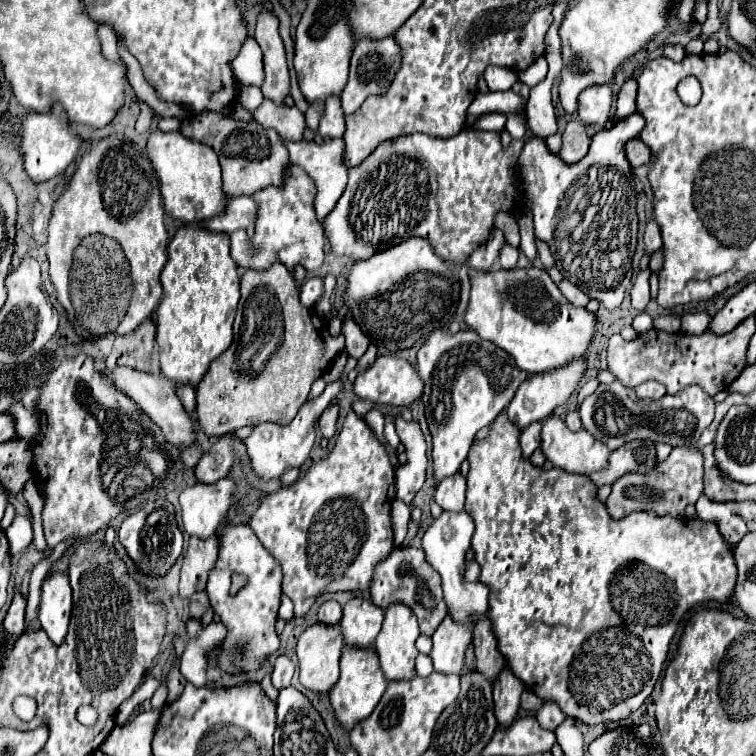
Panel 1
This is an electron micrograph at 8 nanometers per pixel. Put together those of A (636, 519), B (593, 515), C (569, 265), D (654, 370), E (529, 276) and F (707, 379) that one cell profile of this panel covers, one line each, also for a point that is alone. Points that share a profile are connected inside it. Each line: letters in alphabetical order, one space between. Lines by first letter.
A B
C
D F
E

